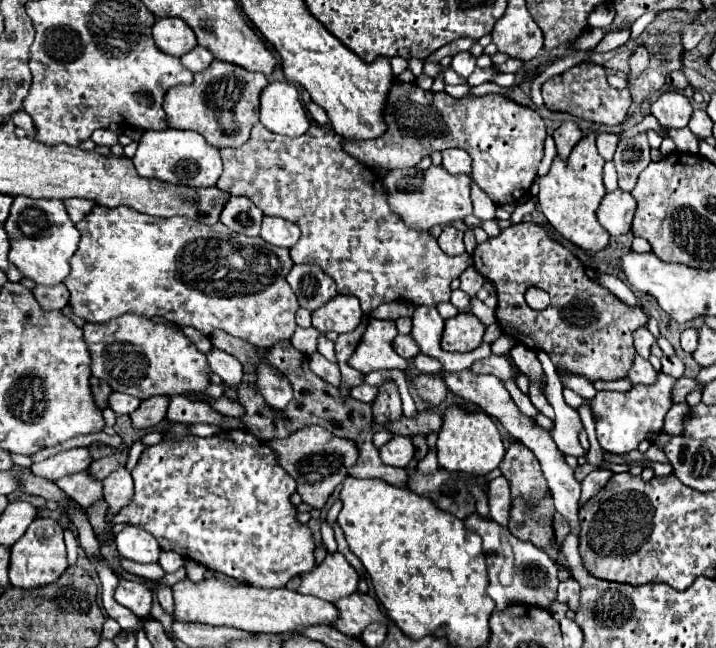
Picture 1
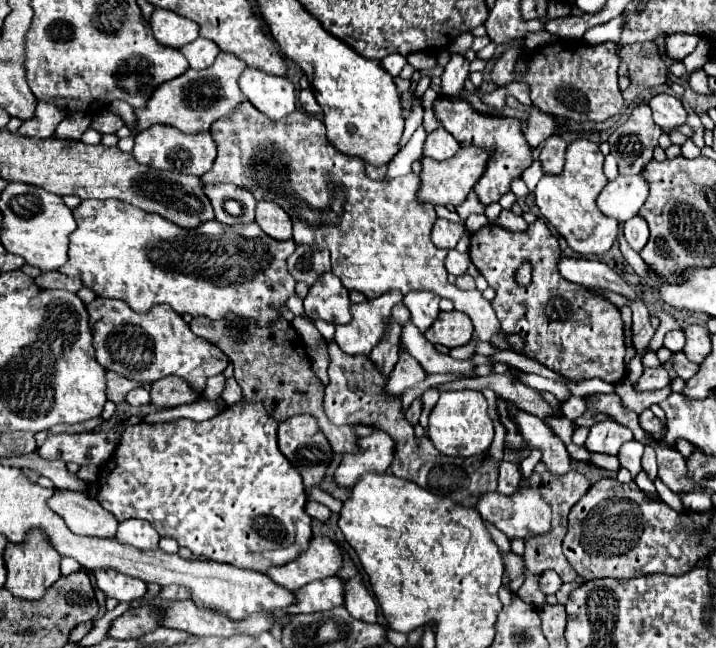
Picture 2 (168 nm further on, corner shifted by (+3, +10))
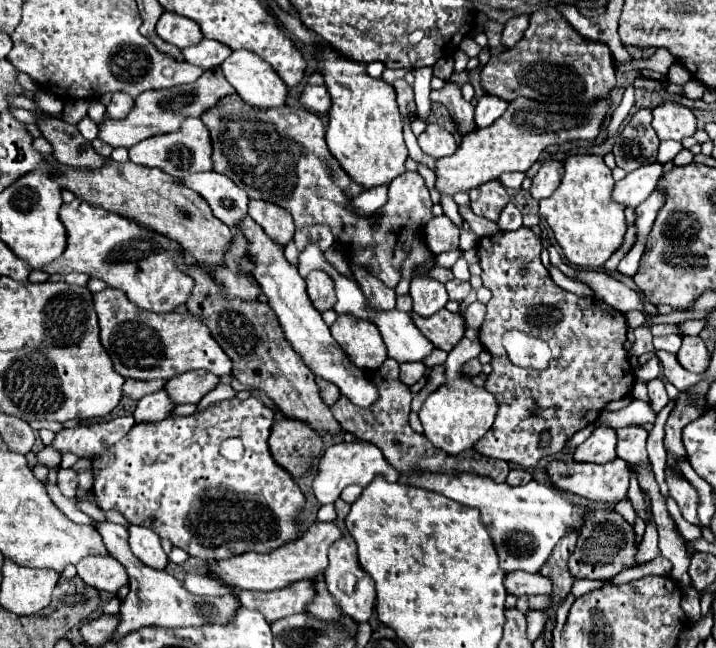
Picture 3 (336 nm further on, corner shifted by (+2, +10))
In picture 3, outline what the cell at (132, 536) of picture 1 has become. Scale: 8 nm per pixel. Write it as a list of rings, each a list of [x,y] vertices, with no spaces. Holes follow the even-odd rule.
[[[129,526],[129,546],[133,550],[133,554],[147,566],[163,570],[167,566],[167,554],[161,548],[159,536],[151,530],[151,528],[143,528],[143,526]]]

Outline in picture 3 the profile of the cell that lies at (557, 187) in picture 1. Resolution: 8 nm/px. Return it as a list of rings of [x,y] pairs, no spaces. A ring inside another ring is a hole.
[[[573,154],[567,156],[563,162],[565,174],[561,178],[559,188],[549,196],[539,200],[539,212],[541,216],[547,220],[547,224],[551,226],[555,240],[559,242],[559,246],[563,248],[565,258],[575,264],[575,266],[603,266],[607,262],[607,258],[621,246],[623,236],[625,236],[625,206],[619,206],[617,202],[613,202],[611,198],[611,190],[613,190],[613,176],[611,170],[607,168],[607,164],[603,162],[601,156],[595,154]]]

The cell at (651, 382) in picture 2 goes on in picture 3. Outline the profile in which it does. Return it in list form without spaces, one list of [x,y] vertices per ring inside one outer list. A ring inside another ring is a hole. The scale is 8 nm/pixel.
[[[653,378],[647,382],[647,394],[655,412],[661,412],[661,408],[669,402],[669,396],[665,392],[665,384],[661,378]]]

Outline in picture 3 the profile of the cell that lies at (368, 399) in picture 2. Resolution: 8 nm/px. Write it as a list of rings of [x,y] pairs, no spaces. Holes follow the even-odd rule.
[[[387,358],[377,370],[367,370],[365,376],[377,386],[379,398],[369,408],[355,406],[349,398],[341,396],[335,404],[331,404],[331,412],[341,424],[345,432],[353,432],[359,440],[367,440],[375,444],[387,458],[387,462],[401,474],[401,476],[413,476],[413,474],[449,474],[457,476],[463,472],[469,474],[483,474],[481,470],[491,470],[493,482],[505,482],[509,474],[509,464],[503,460],[493,460],[477,450],[465,450],[461,456],[449,456],[447,452],[431,446],[423,434],[417,434],[409,426],[409,404],[411,404],[411,388],[401,382],[399,378],[399,364],[393,358]]]

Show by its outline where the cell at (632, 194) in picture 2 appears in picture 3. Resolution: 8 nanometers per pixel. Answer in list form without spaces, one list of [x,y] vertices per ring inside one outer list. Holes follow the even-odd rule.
[[[659,162],[633,170],[623,180],[615,182],[613,200],[623,206],[637,208],[655,190],[655,184],[661,178],[661,174],[663,174],[663,164],[659,164]]]

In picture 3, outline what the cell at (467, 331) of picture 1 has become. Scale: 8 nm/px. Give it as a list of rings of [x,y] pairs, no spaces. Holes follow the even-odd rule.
[[[439,310],[431,318],[419,318],[417,314],[411,314],[415,326],[421,330],[421,334],[435,344],[435,348],[441,348],[445,352],[451,352],[455,344],[465,338],[465,320],[461,314],[453,314],[449,310]]]

